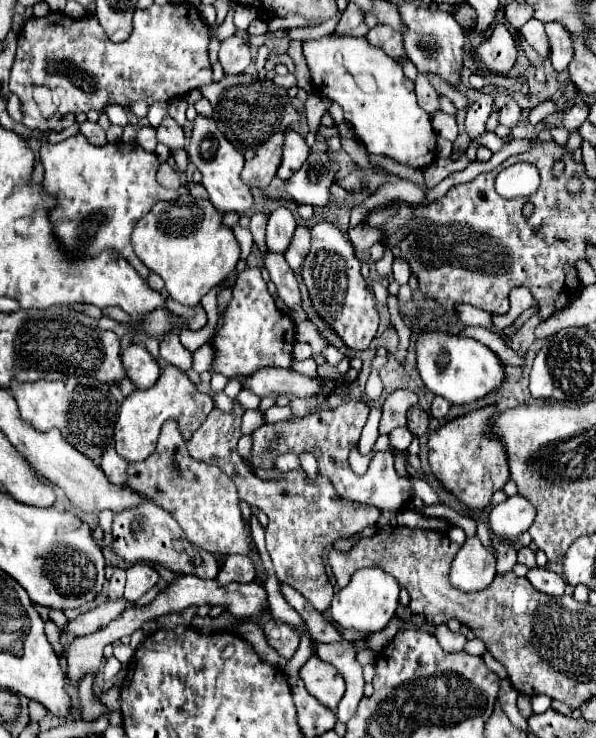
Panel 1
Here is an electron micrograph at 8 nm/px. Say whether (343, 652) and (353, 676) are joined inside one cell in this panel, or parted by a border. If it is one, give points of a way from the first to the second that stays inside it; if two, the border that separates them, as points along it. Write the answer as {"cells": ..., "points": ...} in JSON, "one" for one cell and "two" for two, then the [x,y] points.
{"cells":"one","points":[[347,664]]}

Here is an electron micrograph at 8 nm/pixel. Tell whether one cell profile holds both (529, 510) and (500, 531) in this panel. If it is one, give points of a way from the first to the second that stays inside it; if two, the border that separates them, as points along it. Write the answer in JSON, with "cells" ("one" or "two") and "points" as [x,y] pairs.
{"cells":"one","points":[[506,524]]}

